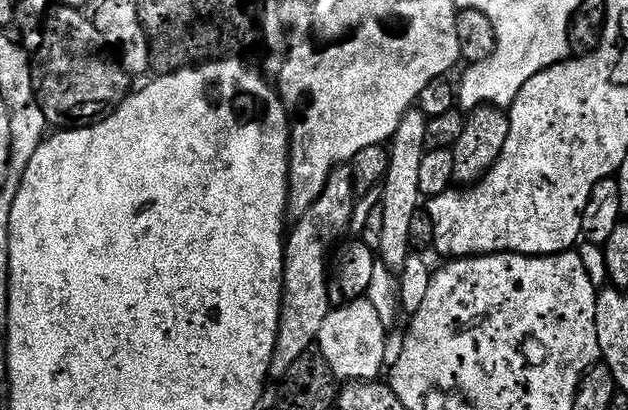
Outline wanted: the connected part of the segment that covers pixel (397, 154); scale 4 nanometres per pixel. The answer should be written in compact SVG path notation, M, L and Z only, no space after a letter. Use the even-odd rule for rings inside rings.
M420 108L411 109L405 113L403 120L399 120L399 128L388 147L389 171L383 183L384 194L381 200L384 217L379 258L394 272L400 272L407 264L411 253L411 220L415 220L423 206L419 192L419 167L423 164L427 149L428 127L429 118L426 114Z

